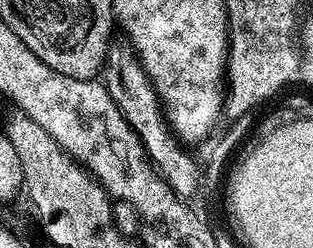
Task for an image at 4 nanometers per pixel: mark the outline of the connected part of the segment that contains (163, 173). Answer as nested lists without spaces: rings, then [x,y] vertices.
[[[113,43],[108,46],[108,58],[105,59],[102,70],[102,83],[108,88],[108,94],[114,99],[114,103],[122,111],[122,115],[130,123],[132,130],[138,135],[138,139],[144,144],[148,160],[155,165],[156,172],[167,181],[176,196],[188,199],[187,197],[192,192],[195,194],[201,188],[201,170],[198,165],[196,169],[195,159],[184,150],[187,148],[168,128],[160,97],[156,94],[156,88],[146,75],[146,71],[131,45]]]

